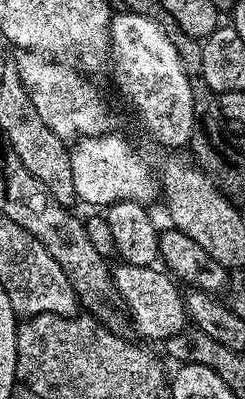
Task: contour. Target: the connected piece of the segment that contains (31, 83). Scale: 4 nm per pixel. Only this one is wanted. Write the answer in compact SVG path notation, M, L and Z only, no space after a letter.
M39 54L20 55L17 63L32 102L37 106L41 118L45 118L45 122L58 136L82 138L102 136L108 131L106 110L99 105L98 98L87 89L86 82L77 73L67 68L54 68L50 59Z

